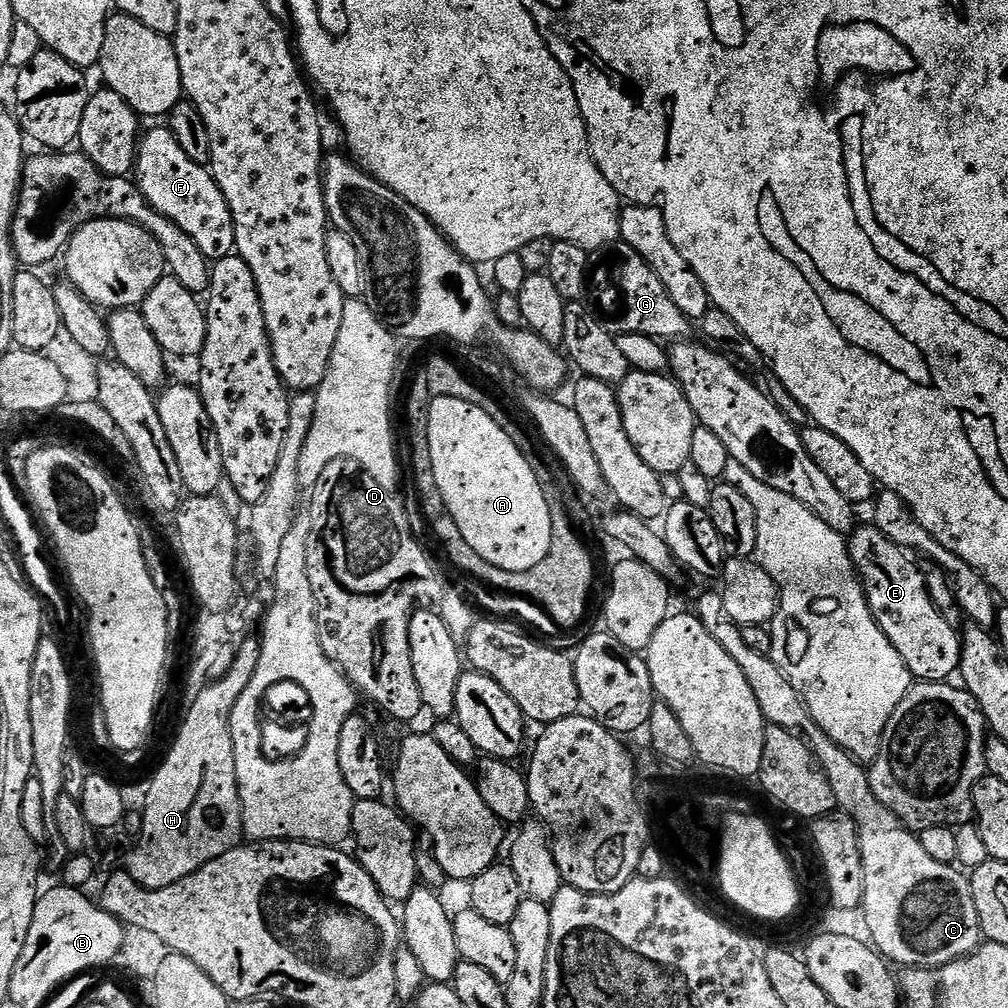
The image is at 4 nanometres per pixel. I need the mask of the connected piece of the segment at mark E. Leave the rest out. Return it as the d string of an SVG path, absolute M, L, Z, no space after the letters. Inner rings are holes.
M876 528L858 529L856 537L851 537L850 549L854 563L866 579L868 604L879 620L882 630L902 654L913 677L920 682L940 682L951 677L948 675L955 673L962 663L962 636L959 631L956 633L956 628L948 621L947 614L932 601L928 580L924 577L923 570L916 565L915 558L908 553L911 551L891 535L883 536Z

